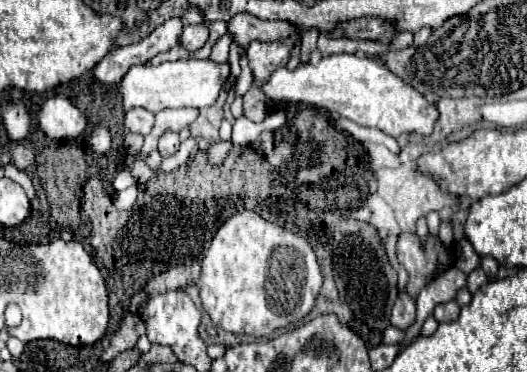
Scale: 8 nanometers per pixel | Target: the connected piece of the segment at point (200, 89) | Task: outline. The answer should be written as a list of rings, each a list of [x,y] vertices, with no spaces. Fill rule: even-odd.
[[[178,60],[164,62],[158,66],[132,66],[118,84],[124,110],[132,110],[136,106],[146,108],[154,114],[166,108],[206,108],[212,106],[222,90],[224,80],[230,74],[230,66],[214,64],[210,60]]]

